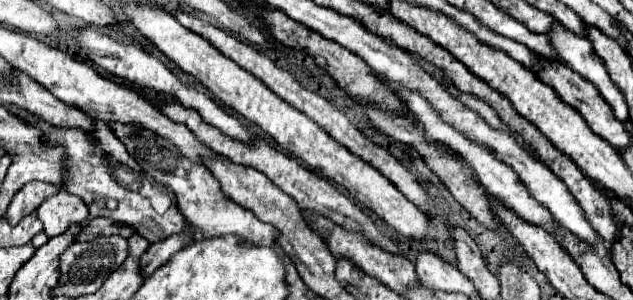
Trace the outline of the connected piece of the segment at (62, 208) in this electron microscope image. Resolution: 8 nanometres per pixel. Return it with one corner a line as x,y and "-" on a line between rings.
61,189
53,197
47,197
37,207
37,217
43,221
43,227
45,227
43,231
49,237
55,237
55,235
61,235
69,225
87,221
89,211
79,197
73,197

